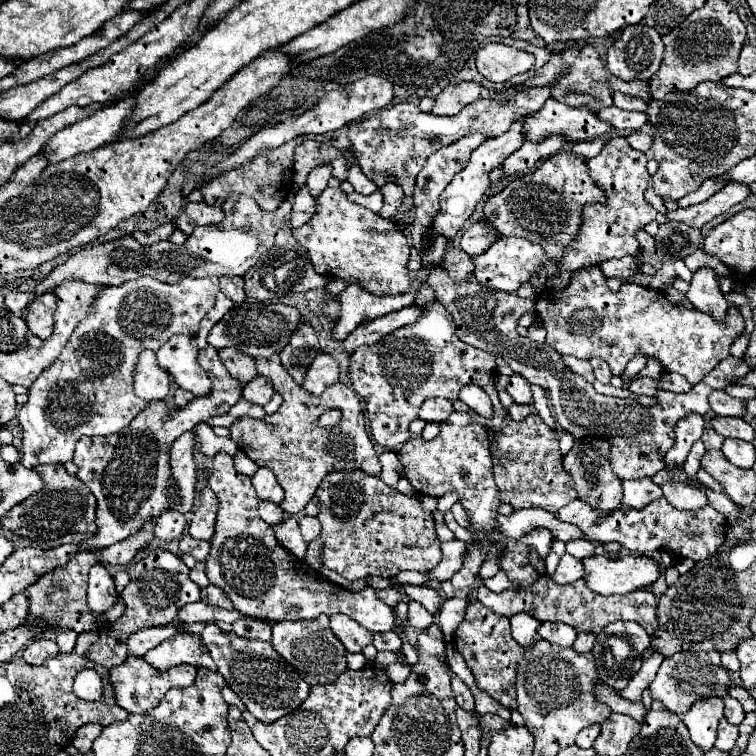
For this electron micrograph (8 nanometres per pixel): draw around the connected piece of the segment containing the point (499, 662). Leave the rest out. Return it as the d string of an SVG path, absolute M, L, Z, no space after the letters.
M469 599L467 615L463 623L457 627L453 635L453 643L461 657L465 659L467 667L471 669L475 683L481 691L489 693L497 703L507 709L515 709L515 667L525 649L511 637L509 619L489 611L479 599Z

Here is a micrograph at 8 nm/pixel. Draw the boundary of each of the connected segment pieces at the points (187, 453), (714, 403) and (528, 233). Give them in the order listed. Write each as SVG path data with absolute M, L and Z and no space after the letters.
M187 431L173 443L171 459L169 459L172 471L171 482L177 485L177 495L181 498L180 502L174 503L169 509L175 509L183 514L191 511L195 501L197 479L193 449L195 449L195 433Z
M713 391L709 395L709 405L715 415L733 415L733 417L745 415L745 401L735 399L735 397L727 395L725 391Z
M571 151L547 157L535 171L517 177L485 203L487 221L501 235L523 237L545 247L549 259L561 259L565 247L581 229L581 209L593 203L605 203L605 193L589 177L585 161L587 159L581 159L579 155L571 155Z

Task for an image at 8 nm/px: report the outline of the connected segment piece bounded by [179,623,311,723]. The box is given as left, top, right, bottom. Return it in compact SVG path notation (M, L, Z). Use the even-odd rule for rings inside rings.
M185 623L179 633L195 633L203 639L205 647L211 651L213 661L219 667L219 673L225 677L227 685L237 691L241 701L247 705L247 711L263 723L271 723L291 711L295 711L307 697L309 685L297 675L297 671L271 647L269 641L251 641L241 639L233 631L225 633L215 623Z

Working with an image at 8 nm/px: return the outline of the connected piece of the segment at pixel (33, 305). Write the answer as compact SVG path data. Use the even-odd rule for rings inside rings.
M49 291L39 297L33 297L31 303L27 303L27 313L23 315L23 319L29 331L39 339L49 339L49 335L53 333L53 311L55 295Z

